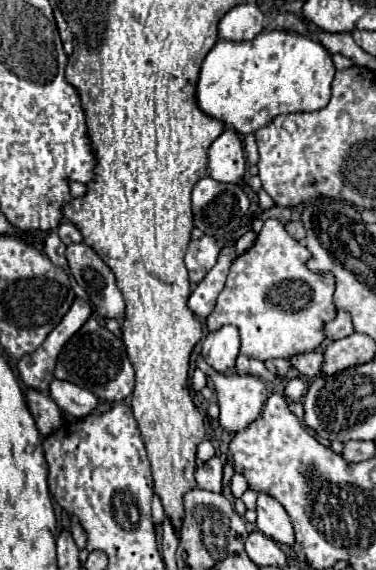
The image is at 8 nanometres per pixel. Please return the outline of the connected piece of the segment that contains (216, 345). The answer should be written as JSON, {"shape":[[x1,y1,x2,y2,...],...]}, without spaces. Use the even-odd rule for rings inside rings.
{"shape":[[228,324,218,330,206,332,206,338,202,340,202,358,216,372,224,372,228,368,234,368,238,348,240,348,238,328]]}

